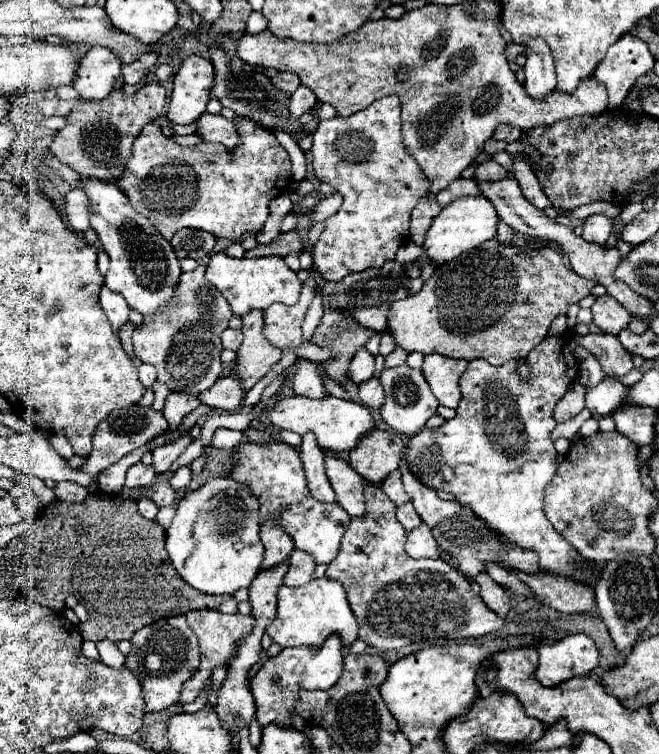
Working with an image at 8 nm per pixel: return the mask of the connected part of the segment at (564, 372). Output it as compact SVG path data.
M587 333L587 335L547 335L529 355L527 363L531 369L529 379L521 379L517 375L517 363L509 361L499 367L485 363L483 359L475 359L467 365L459 379L461 387L461 403L457 407L457 415L449 421L445 421L441 427L425 427L419 433L415 433L407 447L405 447L405 459L413 475L427 483L427 487L435 491L447 491L457 497L461 505L469 505L489 527L499 531L503 535L503 543L515 543L519 547L537 551L541 567L545 567L549 573L567 575L579 581L589 583L591 569L579 569L575 567L575 561L583 561L573 547L553 531L553 525L547 521L543 513L543 489L553 479L557 471L557 451L553 447L553 441L549 441L551 431L555 429L553 409L557 401L567 393L569 385L577 379L577 357L575 347L581 345L589 353L597 357L603 371L607 375L625 375L633 369L633 357L629 351L625 351L615 335L607 333Z

